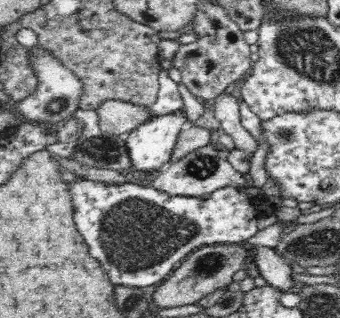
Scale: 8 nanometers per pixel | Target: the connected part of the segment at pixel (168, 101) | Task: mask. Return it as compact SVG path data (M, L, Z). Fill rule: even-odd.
M165 59L160 63L161 72L159 72L160 89L158 90L157 100L146 108L148 116L161 116L183 109L183 98L179 95L179 84L171 81L167 77L167 69L170 61Z

